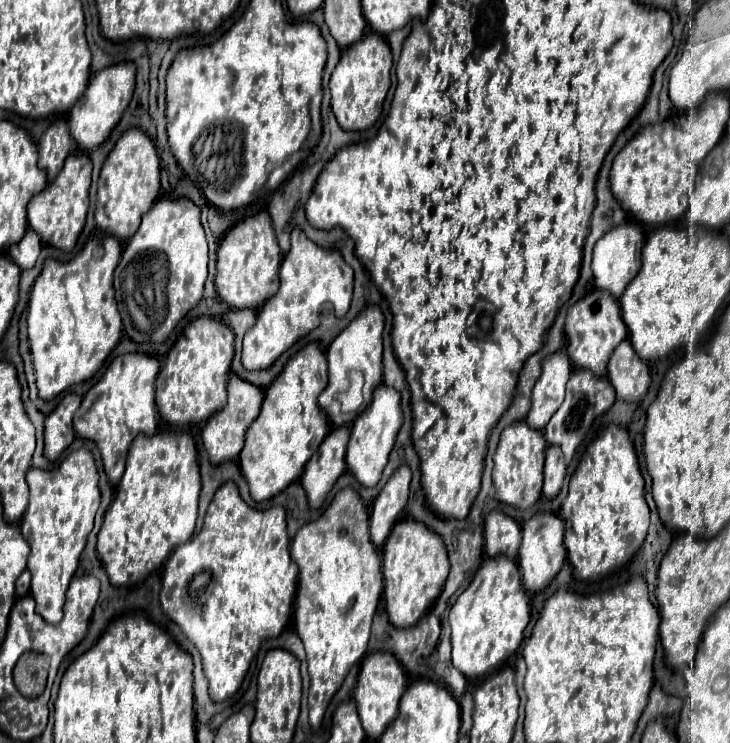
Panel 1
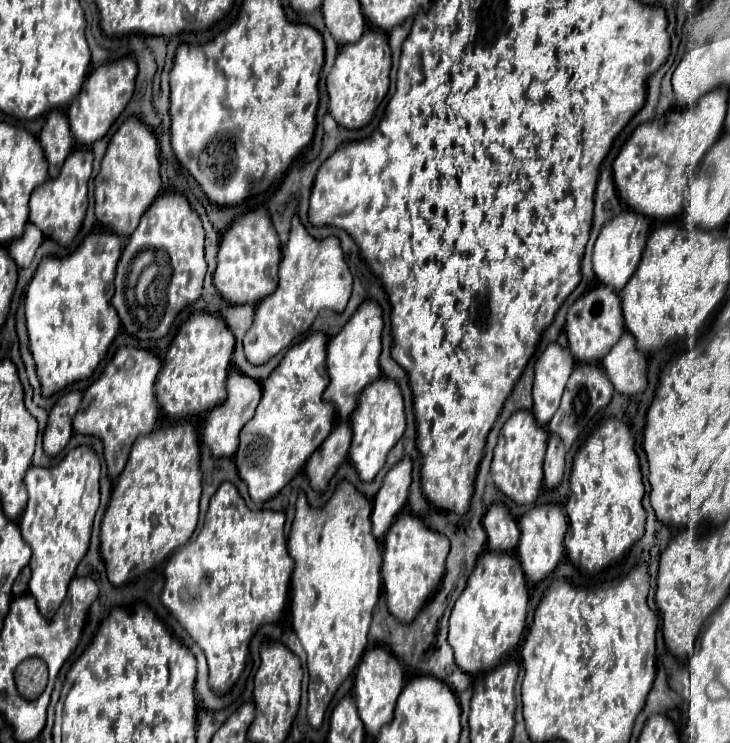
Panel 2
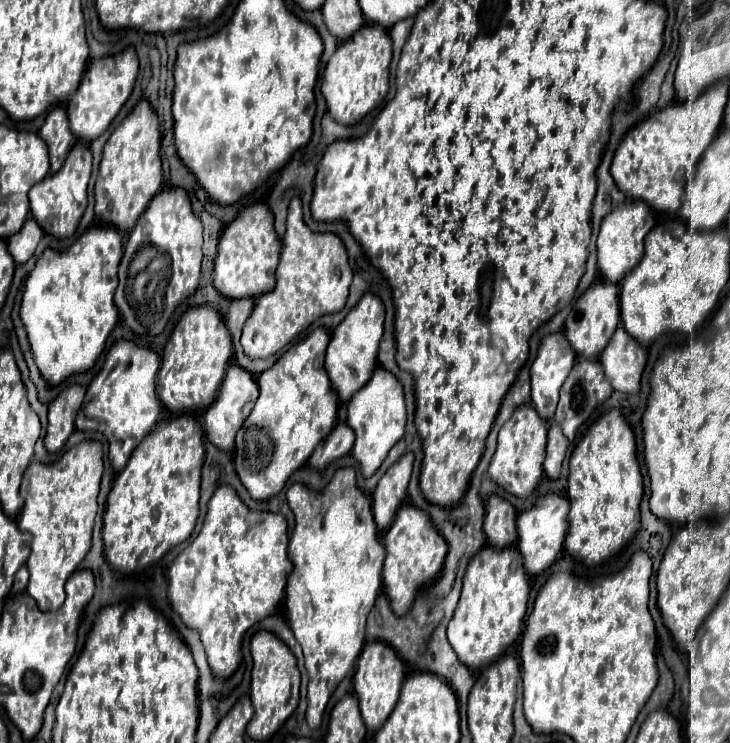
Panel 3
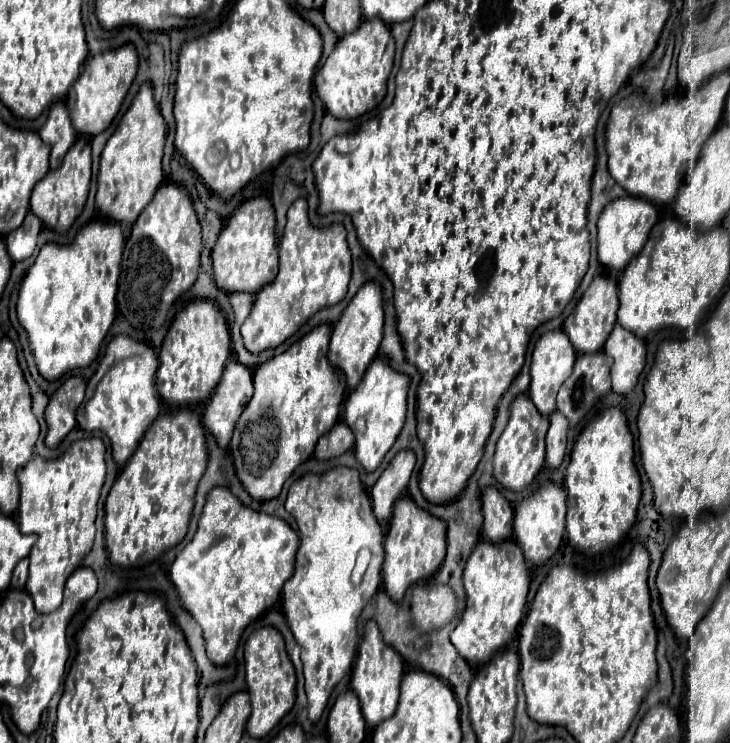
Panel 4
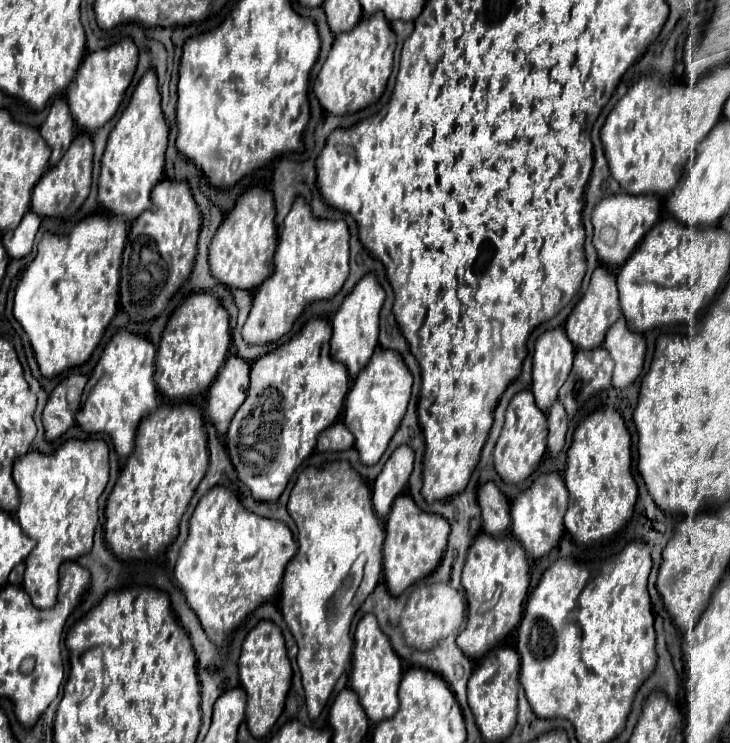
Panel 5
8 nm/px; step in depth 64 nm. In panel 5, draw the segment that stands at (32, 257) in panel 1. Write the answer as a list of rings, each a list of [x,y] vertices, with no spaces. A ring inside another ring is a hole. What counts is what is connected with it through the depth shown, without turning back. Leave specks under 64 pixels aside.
[[[28,210],[16,230],[2,234],[2,242],[4,242],[4,248],[10,258],[24,258],[32,252],[32,244],[34,244],[36,232],[40,228],[40,222],[42,222],[42,218],[36,216],[32,210]]]

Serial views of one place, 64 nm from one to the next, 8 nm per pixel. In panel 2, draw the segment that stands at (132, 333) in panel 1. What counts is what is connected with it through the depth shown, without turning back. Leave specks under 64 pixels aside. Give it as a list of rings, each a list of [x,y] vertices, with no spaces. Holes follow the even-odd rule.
[[[178,192],[158,196],[124,246],[116,268],[116,294],[112,304],[126,332],[138,340],[166,336],[176,316],[200,298],[206,270],[204,230],[198,214],[190,208],[186,196]],[[142,254],[148,256],[144,258],[148,266],[136,272],[132,266]]]

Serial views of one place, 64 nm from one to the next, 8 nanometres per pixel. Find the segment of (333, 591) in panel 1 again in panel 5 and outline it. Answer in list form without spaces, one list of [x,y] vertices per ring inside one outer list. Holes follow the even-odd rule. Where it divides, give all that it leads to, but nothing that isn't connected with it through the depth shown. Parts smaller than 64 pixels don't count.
[[[334,462],[328,464],[324,470],[320,468],[304,468],[290,492],[290,500],[288,500],[288,514],[294,518],[296,526],[298,526],[298,554],[292,558],[292,562],[286,568],[284,580],[282,580],[282,588],[280,588],[280,608],[282,614],[298,642],[298,666],[302,672],[302,684],[304,684],[304,692],[306,692],[306,704],[308,704],[308,716],[312,720],[316,720],[322,712],[322,708],[326,706],[332,688],[336,684],[336,680],[340,678],[340,674],[344,672],[344,668],[350,664],[352,658],[352,636],[350,636],[350,626],[352,626],[352,618],[358,608],[376,588],[378,580],[380,580],[380,572],[382,572],[382,542],[384,542],[384,524],[378,520],[374,508],[372,508],[372,500],[370,500],[370,488],[368,484],[360,478],[360,474],[356,470],[350,468],[348,462]],[[360,552],[368,554],[368,562],[366,562],[366,574],[364,580],[360,584],[360,590],[356,592],[354,600],[348,604],[348,610],[330,610],[330,604],[334,600],[334,596],[342,590],[344,580],[348,578],[348,572],[354,564],[354,560],[358,558]]]

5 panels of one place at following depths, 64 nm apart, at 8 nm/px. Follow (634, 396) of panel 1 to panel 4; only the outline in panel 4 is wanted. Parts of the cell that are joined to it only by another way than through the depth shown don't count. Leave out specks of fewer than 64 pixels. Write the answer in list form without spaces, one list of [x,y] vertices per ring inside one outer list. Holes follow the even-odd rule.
[[[616,324],[612,336],[606,340],[604,354],[612,358],[612,368],[610,368],[612,390],[620,394],[630,392],[636,386],[638,376],[646,364],[644,340],[632,336],[632,332]]]

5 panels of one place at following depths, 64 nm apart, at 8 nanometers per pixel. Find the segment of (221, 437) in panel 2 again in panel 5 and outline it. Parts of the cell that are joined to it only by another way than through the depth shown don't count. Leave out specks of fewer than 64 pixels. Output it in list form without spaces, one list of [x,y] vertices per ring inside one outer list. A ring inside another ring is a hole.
[[[230,356],[216,376],[216,384],[208,390],[206,418],[212,422],[220,436],[226,436],[228,426],[244,404],[250,384],[250,364],[238,356]]]

